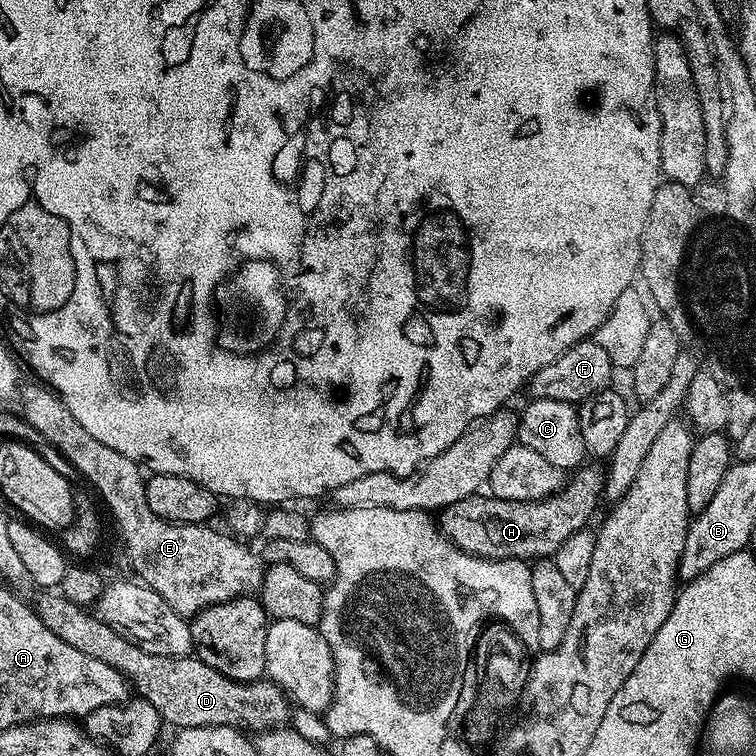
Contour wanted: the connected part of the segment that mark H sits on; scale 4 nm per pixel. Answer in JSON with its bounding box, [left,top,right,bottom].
[438,467,605,562]

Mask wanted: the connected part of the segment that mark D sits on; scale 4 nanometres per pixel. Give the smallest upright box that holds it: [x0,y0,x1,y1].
[34,594,290,734]

